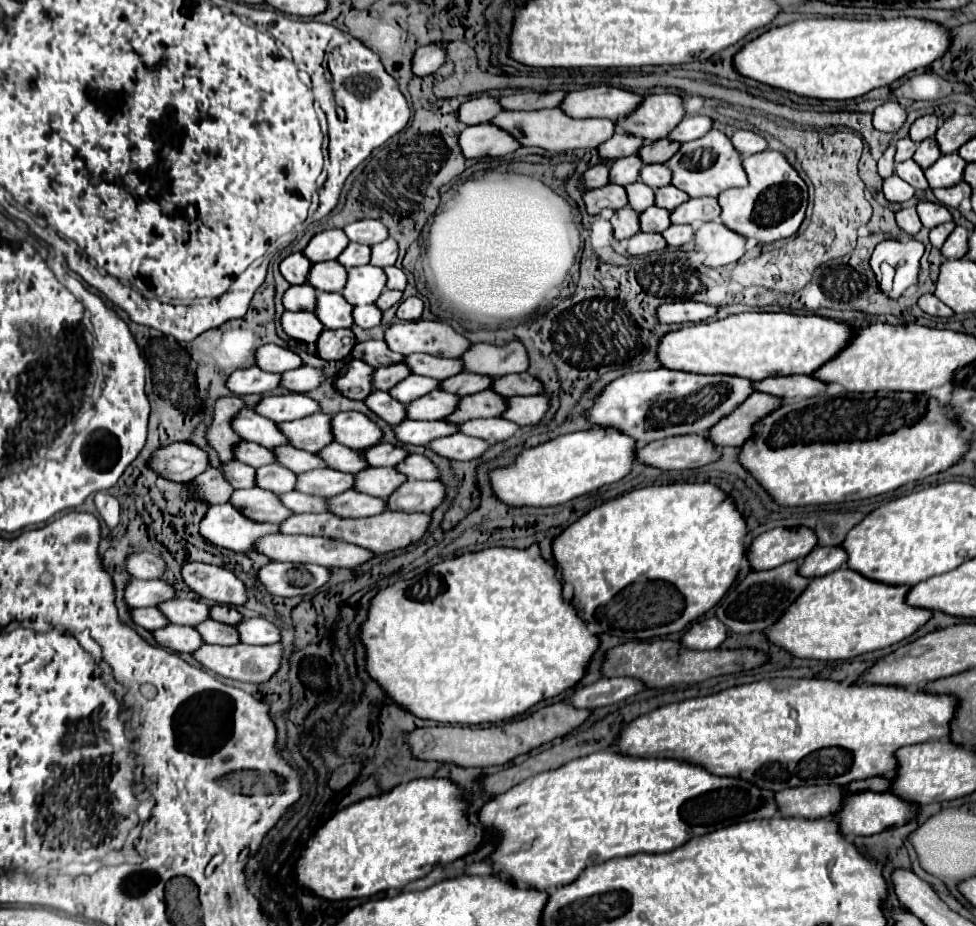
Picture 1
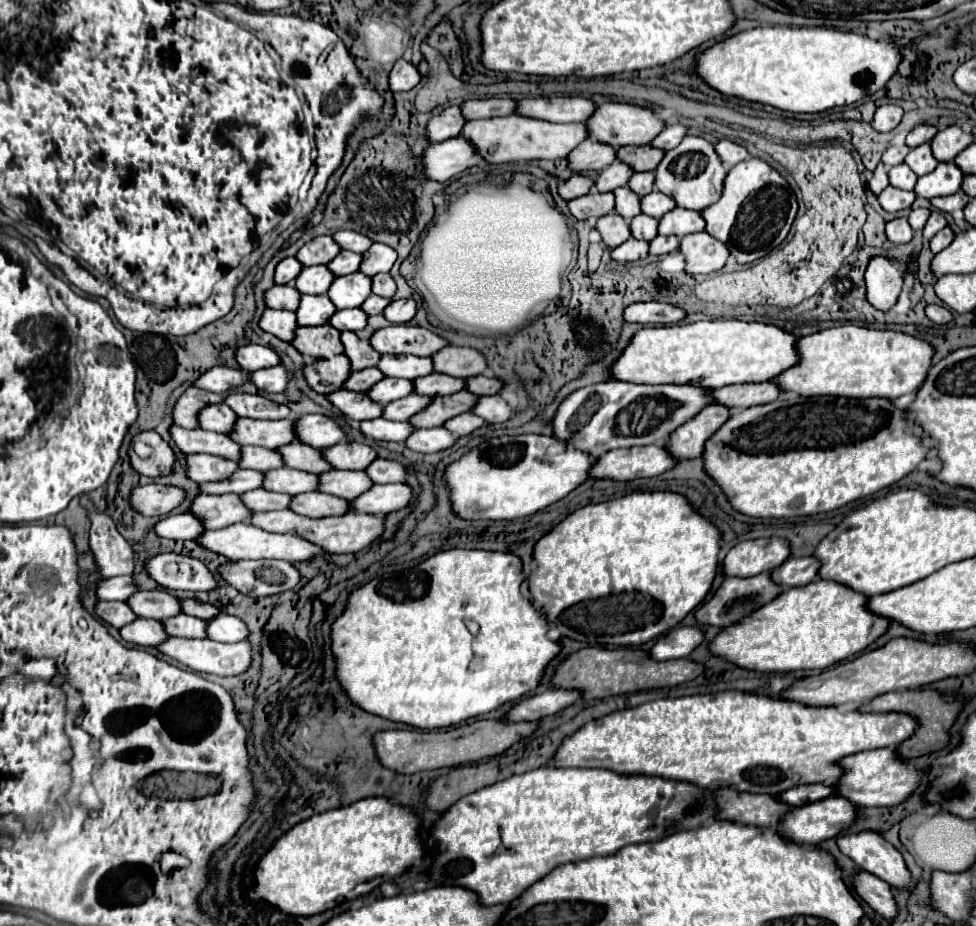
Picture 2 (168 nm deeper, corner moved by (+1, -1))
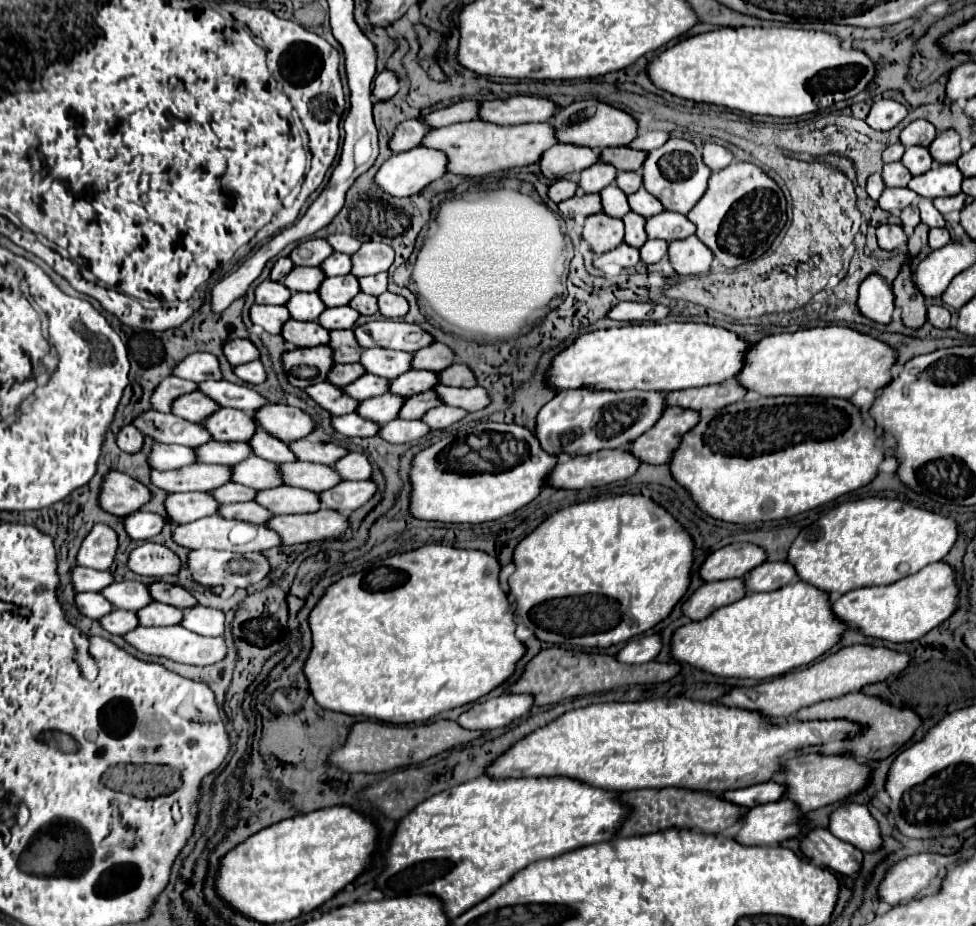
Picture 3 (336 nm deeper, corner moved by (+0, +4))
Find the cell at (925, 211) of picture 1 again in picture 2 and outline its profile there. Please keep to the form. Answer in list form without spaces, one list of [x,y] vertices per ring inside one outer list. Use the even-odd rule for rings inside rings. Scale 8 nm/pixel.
[[[912,209],[910,215],[908,215],[908,223],[910,223],[910,227],[912,227],[914,231],[922,229],[924,223],[926,223],[926,219],[928,219],[928,215],[930,215],[928,209]]]

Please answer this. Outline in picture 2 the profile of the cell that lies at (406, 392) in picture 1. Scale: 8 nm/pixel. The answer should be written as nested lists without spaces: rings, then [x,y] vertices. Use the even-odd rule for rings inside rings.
[[[382,379],[374,385],[374,389],[366,391],[366,395],[376,401],[378,405],[386,405],[390,401],[396,401],[396,399],[402,399],[406,395],[410,395],[414,391],[412,387],[412,381],[406,381],[406,379]]]

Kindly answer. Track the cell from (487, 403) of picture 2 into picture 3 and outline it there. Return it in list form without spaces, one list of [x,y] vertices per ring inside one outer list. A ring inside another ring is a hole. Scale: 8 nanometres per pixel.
[[[435,386],[435,392],[447,406],[459,406],[467,412],[477,412],[483,410],[491,404],[491,398],[485,388],[475,386],[475,388],[451,388],[451,386]]]

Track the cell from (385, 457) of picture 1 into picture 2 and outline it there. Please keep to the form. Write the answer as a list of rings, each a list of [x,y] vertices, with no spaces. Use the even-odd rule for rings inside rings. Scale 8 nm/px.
[[[342,441],[322,451],[326,451],[326,461],[330,461],[334,469],[366,469],[370,461],[376,459],[376,451],[364,443]]]

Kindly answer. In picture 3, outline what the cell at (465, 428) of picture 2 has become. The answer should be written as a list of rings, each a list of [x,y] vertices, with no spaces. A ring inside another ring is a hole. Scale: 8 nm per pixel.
[[[443,404],[443,406],[427,412],[427,416],[423,416],[423,422],[427,422],[433,430],[443,430],[443,428],[449,428],[449,426],[461,422],[465,416],[467,416],[467,412],[463,408],[453,408],[453,406]]]

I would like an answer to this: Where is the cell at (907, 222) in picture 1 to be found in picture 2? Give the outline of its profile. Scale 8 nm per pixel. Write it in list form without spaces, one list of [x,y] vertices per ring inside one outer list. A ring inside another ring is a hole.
[[[894,219],[894,221],[886,223],[886,237],[888,237],[888,241],[892,241],[896,245],[908,243],[912,239],[912,235],[914,235],[914,231],[910,229],[906,219]]]

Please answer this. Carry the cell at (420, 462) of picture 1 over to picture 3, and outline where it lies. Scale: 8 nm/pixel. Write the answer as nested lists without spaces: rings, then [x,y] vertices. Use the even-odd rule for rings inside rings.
[[[351,452],[339,464],[333,464],[343,480],[371,480],[373,464],[363,452]]]

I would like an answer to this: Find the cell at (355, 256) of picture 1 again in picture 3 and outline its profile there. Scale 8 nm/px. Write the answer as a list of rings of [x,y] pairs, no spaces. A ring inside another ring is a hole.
[[[333,252],[323,264],[321,270],[325,272],[325,276],[343,276],[351,272],[351,256],[341,254],[341,252]]]

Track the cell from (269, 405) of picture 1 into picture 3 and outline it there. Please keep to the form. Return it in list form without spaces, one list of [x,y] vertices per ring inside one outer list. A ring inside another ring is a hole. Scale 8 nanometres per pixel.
[[[227,380],[203,382],[203,384],[199,384],[199,390],[203,390],[203,394],[207,394],[209,398],[217,400],[221,406],[237,408],[237,410],[243,410],[247,414],[255,414],[259,408],[269,404],[267,398],[263,398],[253,388],[231,384]]]

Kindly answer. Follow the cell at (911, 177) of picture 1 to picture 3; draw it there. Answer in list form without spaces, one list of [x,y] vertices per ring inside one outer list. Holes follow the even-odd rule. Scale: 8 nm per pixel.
[[[891,162],[883,166],[883,182],[887,186],[907,186],[911,180],[911,172],[903,168],[901,162]]]

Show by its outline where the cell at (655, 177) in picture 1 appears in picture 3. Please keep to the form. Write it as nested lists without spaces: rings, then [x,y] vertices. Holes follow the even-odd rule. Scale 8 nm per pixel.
[[[619,172],[615,182],[625,194],[633,194],[643,186],[643,178],[639,172]]]

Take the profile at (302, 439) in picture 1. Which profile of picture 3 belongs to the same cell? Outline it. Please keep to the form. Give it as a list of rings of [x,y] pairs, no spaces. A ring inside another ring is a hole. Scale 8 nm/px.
[[[219,408],[219,412],[215,412],[215,416],[209,416],[203,426],[209,428],[215,440],[223,442],[249,442],[257,432],[253,416],[235,408]]]

